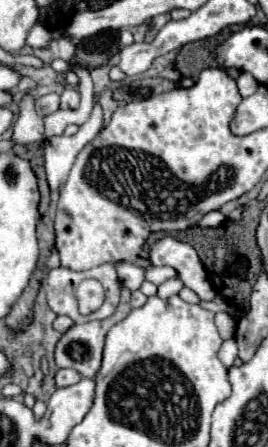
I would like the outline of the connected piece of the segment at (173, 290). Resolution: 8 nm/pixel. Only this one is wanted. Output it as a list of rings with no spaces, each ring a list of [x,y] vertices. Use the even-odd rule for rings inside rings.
[[[174,277],[174,279],[168,279],[168,281],[164,281],[160,287],[158,287],[158,297],[162,297],[162,299],[168,299],[168,297],[172,297],[172,295],[176,295],[180,289],[182,289],[184,285],[182,285],[182,281],[178,279],[178,277]]]

